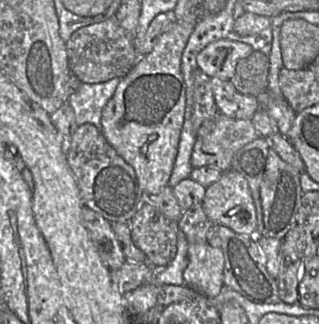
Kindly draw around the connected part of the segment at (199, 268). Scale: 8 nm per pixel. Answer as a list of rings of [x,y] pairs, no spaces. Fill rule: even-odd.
[[[212,237],[207,239],[207,243],[189,243],[187,247],[188,264],[183,271],[183,279],[186,286],[208,299],[216,297],[224,287],[224,255],[220,245],[220,237]]]

